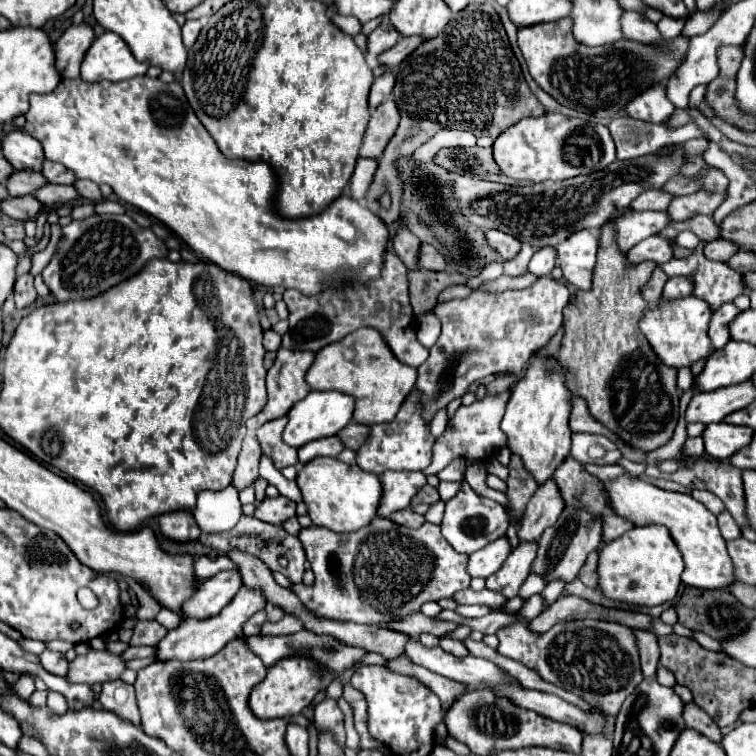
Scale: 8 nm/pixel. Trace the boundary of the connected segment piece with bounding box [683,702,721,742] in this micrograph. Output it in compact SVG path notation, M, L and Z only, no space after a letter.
M687 702L685 704L683 718L685 718L685 726L687 728L693 728L693 730L701 732L703 736L707 736L713 742L721 742L721 730L719 730L719 726L695 702Z

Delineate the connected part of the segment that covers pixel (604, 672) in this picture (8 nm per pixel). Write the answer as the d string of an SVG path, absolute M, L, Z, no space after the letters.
M513 612L511 616L515 616L515 622L497 630L497 652L519 660L527 668L541 674L545 682L577 694L591 706L597 706L597 710L605 710L609 716L617 716L625 698L643 680L635 636L631 628L623 624L605 620L573 620L553 626L545 634L533 634L529 630L529 620L525 620L521 612Z

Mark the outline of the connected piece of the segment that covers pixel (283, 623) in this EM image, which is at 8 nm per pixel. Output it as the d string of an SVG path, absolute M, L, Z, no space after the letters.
M287 614L285 618L281 618L279 622L269 622L261 628L261 634L295 634L297 630L301 630L301 622L297 622L297 618L293 618L293 614Z

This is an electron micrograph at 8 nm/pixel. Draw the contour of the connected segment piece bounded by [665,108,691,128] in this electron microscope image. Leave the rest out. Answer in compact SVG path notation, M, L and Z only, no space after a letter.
M685 108L685 110L675 110L673 118L669 118L669 122L665 122L665 126L677 128L677 126L683 126L683 124L687 124L687 122L691 122L691 116L689 116L689 112L687 112L687 108Z

